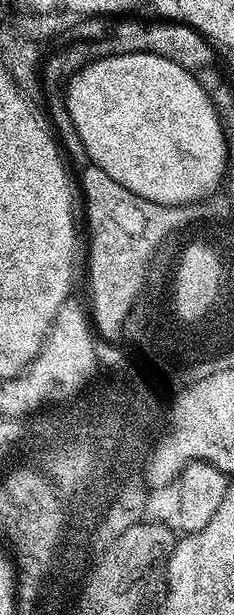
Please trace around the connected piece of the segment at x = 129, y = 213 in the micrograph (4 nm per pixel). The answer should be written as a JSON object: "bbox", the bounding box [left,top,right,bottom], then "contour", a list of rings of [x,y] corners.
{"bbox":[78,165,200,339],"contour":[[[87,165],[79,171],[78,190],[84,193],[82,214],[88,217],[88,286],[92,292],[90,318],[101,339],[116,334],[128,304],[147,277],[147,262],[156,254],[163,238],[200,218],[200,206],[167,206],[139,198],[122,188],[102,166]]]}

